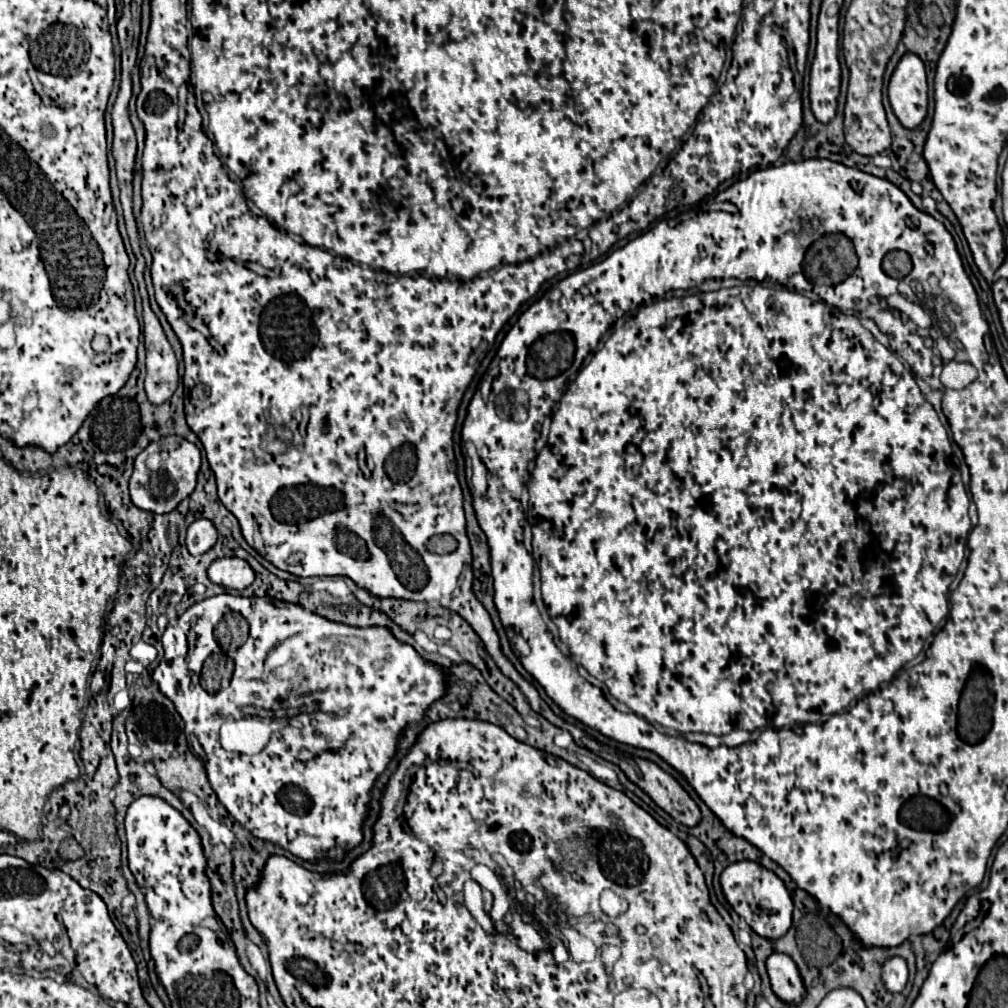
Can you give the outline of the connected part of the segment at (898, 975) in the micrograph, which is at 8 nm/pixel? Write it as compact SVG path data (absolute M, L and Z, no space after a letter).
M892 956L890 960L884 962L882 966L882 978L886 988L892 994L898 994L904 990L906 980L908 980L908 968L906 968L906 960L902 956Z

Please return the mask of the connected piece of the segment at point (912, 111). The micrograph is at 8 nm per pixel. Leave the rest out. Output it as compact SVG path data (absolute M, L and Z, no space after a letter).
M906 54L896 66L890 78L888 98L904 128L914 130L924 122L928 114L928 88L924 64L916 54Z

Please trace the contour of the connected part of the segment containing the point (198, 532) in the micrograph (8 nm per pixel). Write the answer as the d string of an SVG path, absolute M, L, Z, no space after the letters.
M196 518L190 526L188 526L188 536L186 536L186 546L188 552L198 556L208 552L214 544L216 544L216 528L212 524L212 520L208 518Z

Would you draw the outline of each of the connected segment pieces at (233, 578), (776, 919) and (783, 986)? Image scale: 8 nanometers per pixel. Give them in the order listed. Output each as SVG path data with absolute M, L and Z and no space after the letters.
M218 558L210 564L208 578L224 588L244 590L254 582L254 570L242 558Z
M742 860L742 862L734 862L730 864L722 876L720 876L720 884L724 890L724 896L728 898L730 906L736 910L738 916L742 916L750 928L754 932L758 932L764 938L780 938L788 932L788 928L792 925L792 896L784 882L770 870L766 870L764 866L760 866L758 862L752 860Z
M770 954L766 970L773 992L786 1004L800 1002L806 996L804 980L794 960L786 954Z

